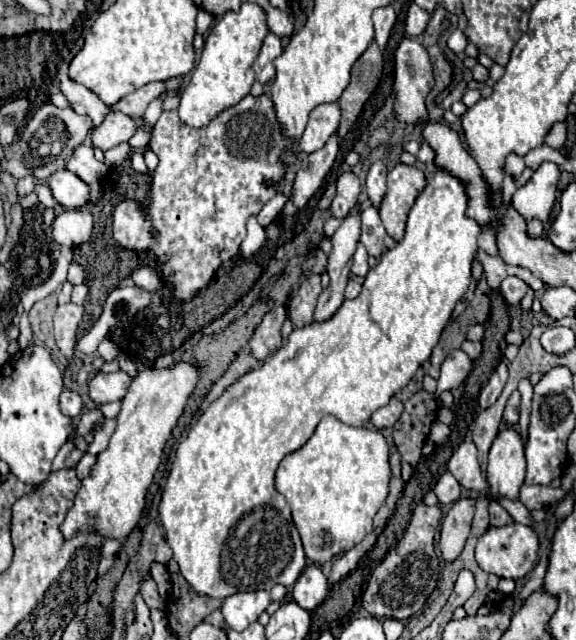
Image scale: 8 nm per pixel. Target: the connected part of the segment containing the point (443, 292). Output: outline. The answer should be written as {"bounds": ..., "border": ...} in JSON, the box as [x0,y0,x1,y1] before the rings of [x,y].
{"bounds":[158,167,486,599],"border":[[[442,167],[436,169],[408,213],[404,239],[394,249],[388,249],[368,271],[360,295],[344,301],[332,319],[292,331],[288,343],[258,369],[232,383],[178,445],[158,511],[166,541],[174,551],[172,559],[198,595],[226,599],[242,591],[270,591],[276,583],[290,587],[300,577],[306,567],[306,553],[292,523],[290,507],[274,489],[274,473],[288,453],[294,453],[312,437],[324,415],[334,415],[352,427],[364,425],[430,357],[456,303],[468,291],[472,261],[478,255],[478,235],[486,229],[476,219],[470,219],[466,209],[464,181]]]}

